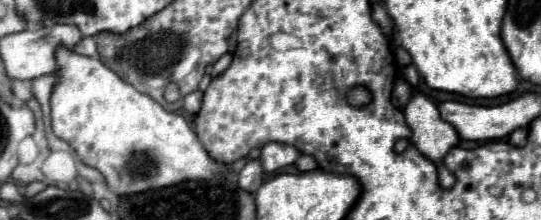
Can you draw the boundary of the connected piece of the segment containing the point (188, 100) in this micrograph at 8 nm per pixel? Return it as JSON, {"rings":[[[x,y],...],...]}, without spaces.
{"rings":[[[193,91],[193,93],[185,95],[185,97],[183,97],[183,109],[185,109],[189,115],[195,115],[195,113],[199,111],[199,107],[201,107],[201,97],[203,97],[201,91]]]}

